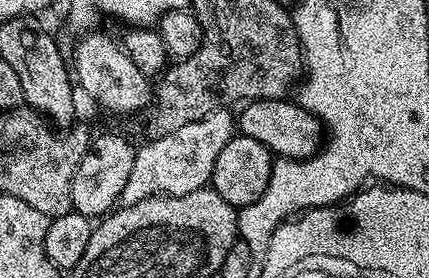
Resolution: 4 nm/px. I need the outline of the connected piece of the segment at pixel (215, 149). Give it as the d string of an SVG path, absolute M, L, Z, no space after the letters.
M220 108L201 116L199 120L193 120L191 124L185 124L185 128L177 128L177 132L160 134L152 137L148 146L140 145L135 152L133 160L133 172L129 172L129 181L121 192L118 200L119 206L132 206L141 200L145 200L151 194L184 194L193 190L202 190L210 183L213 164L217 164L217 156L221 156L221 148L229 144L229 140L237 133L237 118L227 108Z

